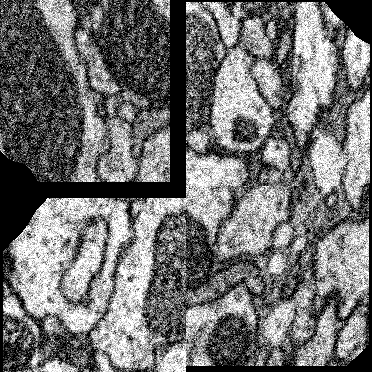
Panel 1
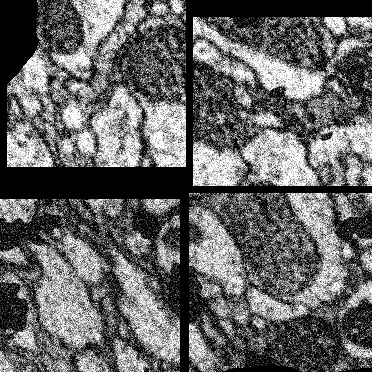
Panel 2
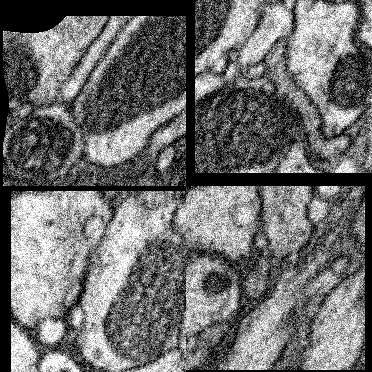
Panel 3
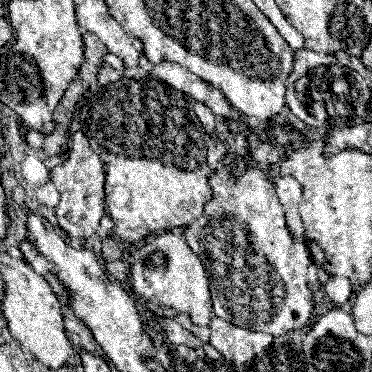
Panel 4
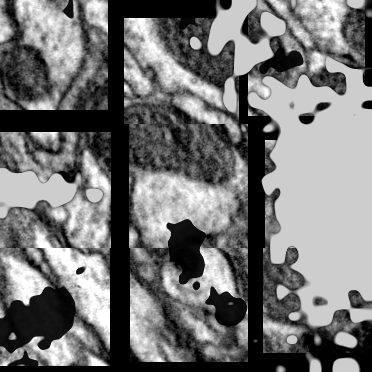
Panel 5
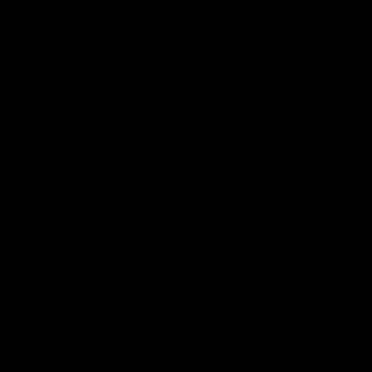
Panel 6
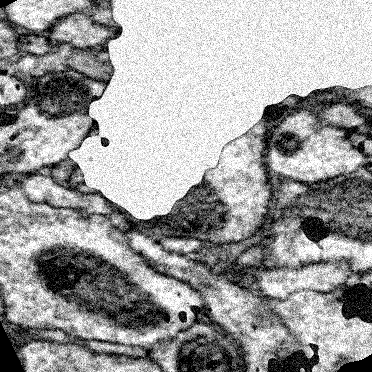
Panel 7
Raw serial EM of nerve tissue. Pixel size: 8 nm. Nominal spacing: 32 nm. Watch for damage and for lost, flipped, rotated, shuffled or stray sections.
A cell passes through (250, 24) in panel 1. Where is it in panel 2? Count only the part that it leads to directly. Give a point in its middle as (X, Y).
(236, 311)

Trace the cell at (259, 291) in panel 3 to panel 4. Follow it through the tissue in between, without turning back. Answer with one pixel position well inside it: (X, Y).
(118, 271)

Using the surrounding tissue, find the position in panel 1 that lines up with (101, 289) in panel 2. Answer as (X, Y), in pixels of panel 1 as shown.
(334, 138)

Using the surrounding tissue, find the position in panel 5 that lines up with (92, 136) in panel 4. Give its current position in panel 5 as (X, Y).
(101, 153)

